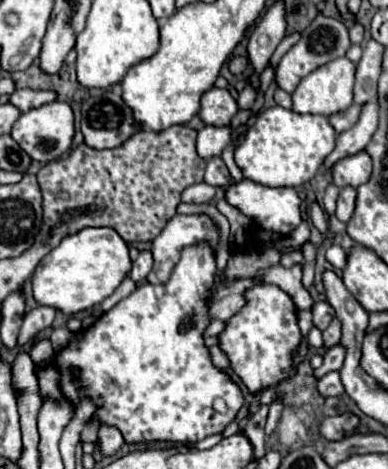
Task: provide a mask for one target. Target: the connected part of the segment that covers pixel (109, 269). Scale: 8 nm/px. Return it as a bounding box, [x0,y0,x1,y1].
[33,227,131,315]

